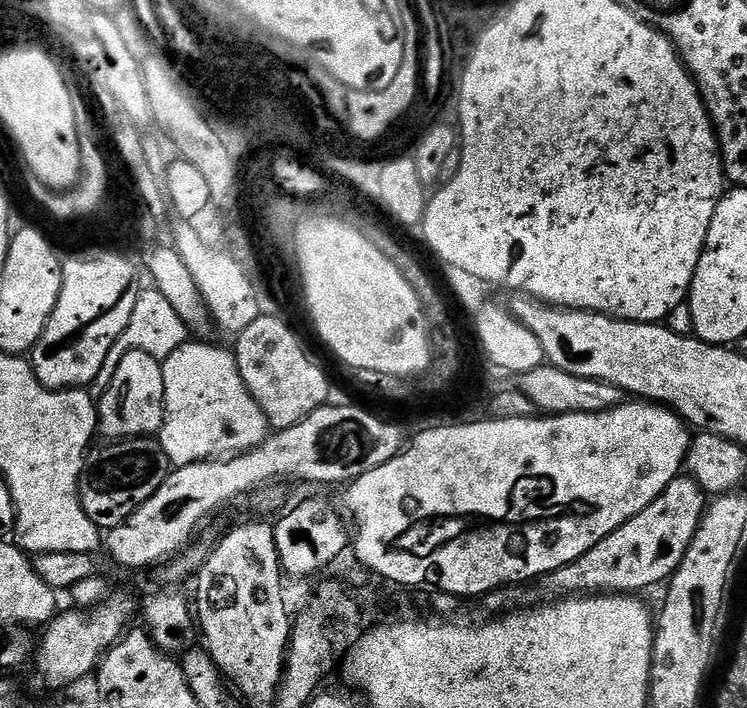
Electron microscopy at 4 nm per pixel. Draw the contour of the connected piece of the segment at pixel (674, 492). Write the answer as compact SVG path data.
M681 474L650 506L646 506L646 510L634 514L634 518L602 538L602 542L595 544L582 558L554 570L549 576L539 577L531 586L509 586L489 592L482 604L486 611L492 612L488 614L500 614L505 610L527 610L564 597L640 594L643 588L665 583L680 568L707 505L707 493L691 476Z

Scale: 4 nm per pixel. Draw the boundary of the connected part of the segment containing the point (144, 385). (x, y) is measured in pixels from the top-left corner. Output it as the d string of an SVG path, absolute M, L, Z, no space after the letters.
M142 350L125 352L114 378L110 378L98 400L98 432L105 441L133 440L139 436L155 437L164 425L164 365Z

